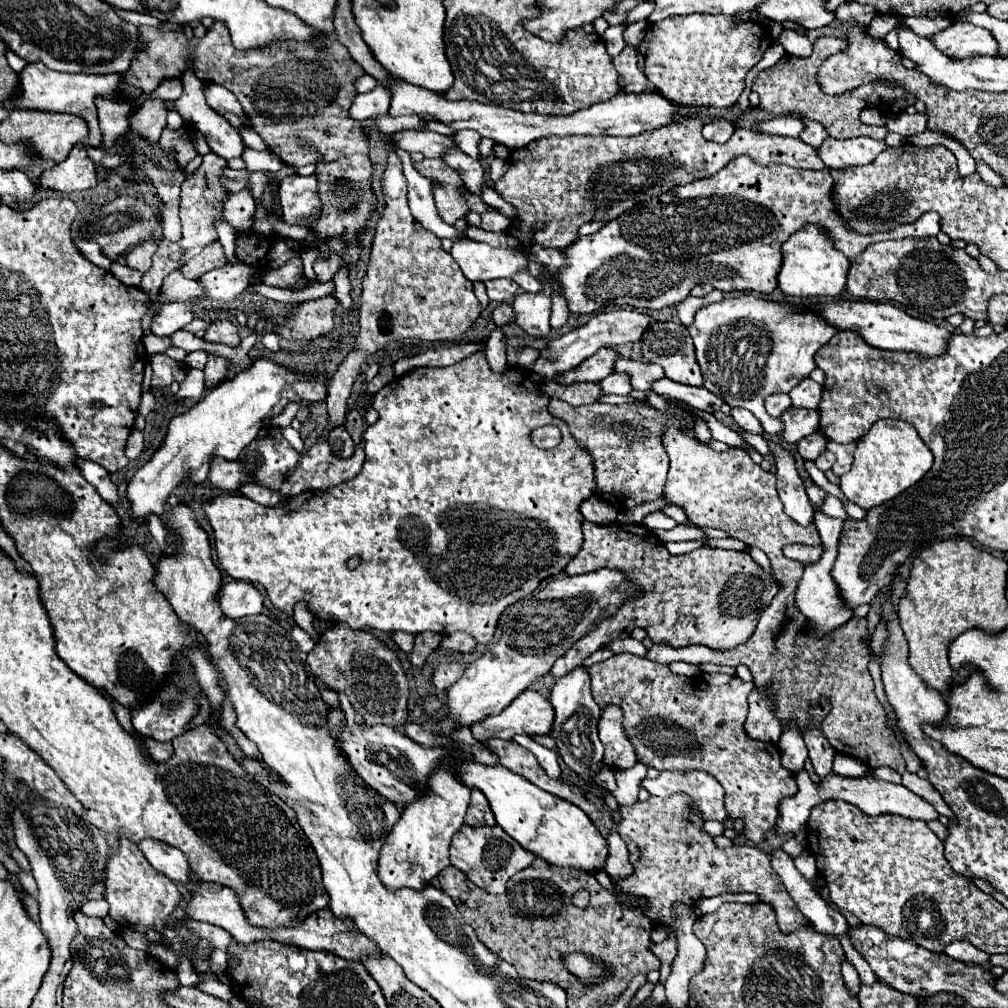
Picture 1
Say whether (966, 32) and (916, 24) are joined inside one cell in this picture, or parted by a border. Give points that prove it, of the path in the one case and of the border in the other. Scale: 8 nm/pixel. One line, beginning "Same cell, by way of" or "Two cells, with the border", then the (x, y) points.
Two cells, with the border (929, 38), (932, 35), (935, 35), (935, 32), (942, 31), (942, 29), (948, 28), (953, 22)

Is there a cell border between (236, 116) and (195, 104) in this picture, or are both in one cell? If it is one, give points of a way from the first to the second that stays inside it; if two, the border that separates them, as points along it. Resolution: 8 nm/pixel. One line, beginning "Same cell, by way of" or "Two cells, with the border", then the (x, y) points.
Two cells, with the border (203, 82), (203, 92), (208, 105), (214, 111), (223, 115), (239, 130)

